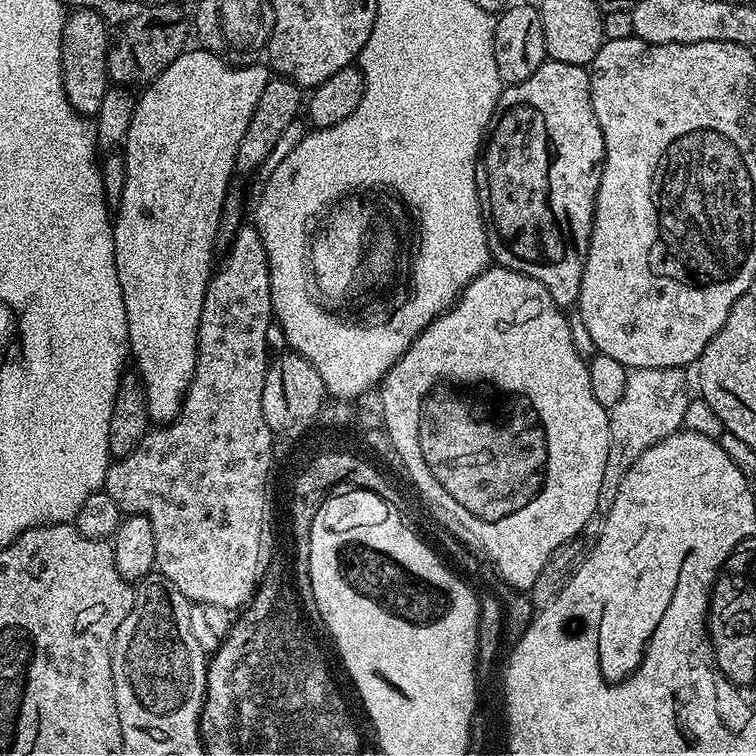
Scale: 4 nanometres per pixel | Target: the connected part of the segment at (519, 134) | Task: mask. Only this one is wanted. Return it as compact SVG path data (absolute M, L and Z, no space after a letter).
M545 59L544 64L542 66L538 66L538 70L534 70L534 74L530 74L530 78L526 78L517 84L507 85L507 87L501 91L498 102L496 103L496 109L492 115L490 131L486 136L486 147L482 152L482 174L483 177L485 174L489 188L489 190L488 188L486 190L486 202L494 202L494 215L490 217L490 228L498 228L498 232L500 232L500 228L502 228L502 232L504 232L504 240L510 244L510 246L494 246L494 251L490 253L491 259L501 268L509 268L515 272L521 272L530 278L534 278L538 282L542 282L542 286L546 286L546 290L550 290L550 298L554 298L554 302L562 310L571 309L580 298L582 270L586 266L586 254L588 253L588 247L590 246L590 234L592 233L592 219L594 218L594 210L596 209L596 195L598 194L598 186L600 185L600 179L602 178L602 170L604 169L604 139L602 138L602 126L598 126L598 118L594 118L594 106L592 105L592 99L590 98L590 78L588 77L588 74L589 69L583 64L571 64L570 62L558 62L557 60Z

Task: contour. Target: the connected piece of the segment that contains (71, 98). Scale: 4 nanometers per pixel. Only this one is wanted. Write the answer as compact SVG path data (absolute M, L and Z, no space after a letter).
M77 8L64 17L62 30L62 70L66 98L75 112L89 118L95 117L102 98L108 92L108 31L104 20L94 10Z

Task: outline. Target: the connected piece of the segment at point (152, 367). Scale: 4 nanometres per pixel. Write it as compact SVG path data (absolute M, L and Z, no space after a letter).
M196 46L185 50L158 78L152 81L139 93L136 101L136 113L130 122L130 130L126 134L122 151L126 162L126 186L122 186L122 198L119 208L114 212L112 233L114 234L114 262L118 266L118 282L122 286L122 298L126 302L126 322L128 323L128 346L131 359L136 359L135 371L144 385L146 402L148 403L148 418L153 425L163 426L170 424L172 419L180 413L184 396L188 393L190 382L194 378L196 369L196 335L202 318L202 302L206 294L208 281L212 279L214 260L212 251L218 245L220 235L220 215L224 212L224 201L230 195L228 183L236 172L236 155L238 142L242 142L242 134L246 134L246 126L250 126L250 117L258 106L258 98L262 98L262 90L268 85L270 72L263 63L253 62L247 66L237 66L215 52L209 52L203 46Z

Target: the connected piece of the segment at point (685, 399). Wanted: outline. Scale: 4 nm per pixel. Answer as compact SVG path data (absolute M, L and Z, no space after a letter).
M633 368L629 371L622 398L608 413L610 450L606 454L602 490L598 494L601 513L608 513L610 506L614 506L614 498L626 470L630 470L630 466L634 466L634 462L638 462L638 458L650 450L650 446L684 428L686 406L690 399L688 380L684 375L686 372L683 368Z

